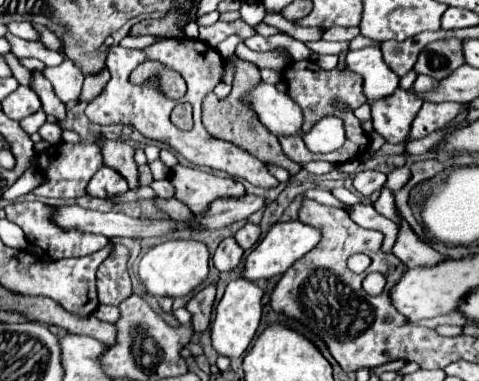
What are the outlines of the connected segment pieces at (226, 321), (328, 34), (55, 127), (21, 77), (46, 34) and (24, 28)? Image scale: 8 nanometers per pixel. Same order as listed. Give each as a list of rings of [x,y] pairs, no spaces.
[[[239,278],[227,284],[227,290],[217,306],[217,316],[211,324],[211,340],[217,354],[227,358],[239,358],[245,354],[261,320],[261,298],[263,290],[255,282]]]
[[[329,28],[323,30],[323,40],[331,42],[349,42],[359,34],[359,28]]]
[[[46,122],[38,131],[41,138],[50,145],[57,144],[61,141],[61,127],[56,123]]]
[[[7,52],[5,58],[7,58],[7,64],[9,64],[13,76],[17,78],[17,82],[19,82],[19,84],[29,84],[29,80],[31,80],[31,72],[29,72],[27,68],[23,68],[23,66],[19,64],[19,60],[17,60],[11,52]]]
[[[35,26],[35,30],[39,32],[39,42],[41,42],[47,50],[59,51],[59,38],[55,38],[55,34],[51,34],[45,26]]]
[[[9,22],[7,30],[23,40],[37,40],[37,32],[33,30],[33,26],[29,22]]]

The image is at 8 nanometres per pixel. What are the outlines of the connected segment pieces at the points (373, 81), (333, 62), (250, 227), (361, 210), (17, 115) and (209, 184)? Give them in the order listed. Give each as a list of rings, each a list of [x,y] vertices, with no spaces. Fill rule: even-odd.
[[[379,46],[347,52],[345,64],[349,70],[363,76],[363,94],[367,96],[367,104],[389,98],[397,90],[399,76],[383,62]]]
[[[311,54],[311,60],[317,62],[323,70],[331,70],[337,66],[337,56],[329,54],[329,56],[319,56],[319,54]]]
[[[247,222],[247,224],[235,234],[235,240],[237,240],[237,244],[239,244],[243,250],[249,250],[249,248],[253,248],[253,246],[257,244],[259,236],[261,236],[261,228],[259,228],[257,224]]]
[[[355,204],[349,210],[349,218],[361,226],[361,228],[369,228],[369,230],[383,230],[383,234],[387,234],[387,240],[393,242],[395,234],[397,234],[397,224],[391,222],[389,218],[381,216],[371,204]]]
[[[19,86],[13,94],[9,94],[1,102],[1,108],[11,120],[21,120],[21,118],[37,112],[41,108],[41,100],[29,86]]]
[[[181,164],[173,168],[171,182],[177,190],[175,198],[187,204],[193,214],[201,214],[217,198],[229,198],[229,196],[237,198],[245,194],[243,184],[233,178],[215,176],[195,168],[185,168]]]

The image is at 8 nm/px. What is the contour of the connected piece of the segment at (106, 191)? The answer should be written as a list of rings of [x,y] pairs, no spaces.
[[[103,166],[89,182],[87,192],[93,198],[109,198],[109,196],[119,196],[125,194],[129,190],[127,182],[123,180],[123,176],[115,174],[115,170]]]

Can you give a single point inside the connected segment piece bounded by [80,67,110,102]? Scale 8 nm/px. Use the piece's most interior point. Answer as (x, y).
(93, 85)

